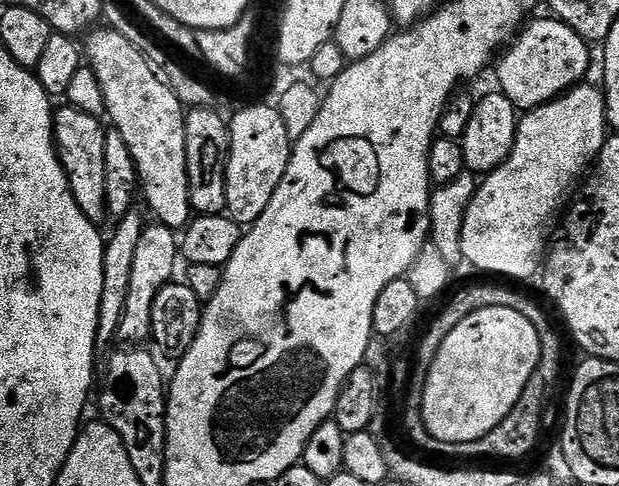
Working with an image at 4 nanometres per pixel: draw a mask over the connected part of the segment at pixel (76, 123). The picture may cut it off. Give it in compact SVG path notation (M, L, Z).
M62 106L62 108L58 107L53 117L53 138L57 145L57 157L59 157L61 160L63 170L67 174L67 182L69 183L71 194L75 198L75 202L79 202L79 210L83 210L83 214L87 214L87 218L92 222L92 224L96 224L98 226L104 225L104 220L107 220L107 213L105 211L105 207L107 206L107 165L105 159L103 158L105 150L105 134L107 128L106 125L103 126L101 123L102 121L98 119L98 117L92 116L91 114L83 114L83 110L79 110L78 108L70 108L68 106Z

